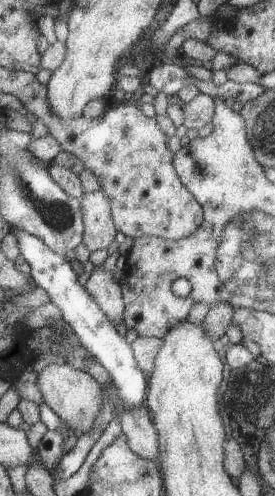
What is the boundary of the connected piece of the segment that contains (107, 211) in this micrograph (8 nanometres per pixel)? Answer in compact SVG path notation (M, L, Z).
M99 189L92 193L84 193L80 202L84 209L85 248L90 252L116 249L117 234L121 234L121 231L112 215L112 198Z

